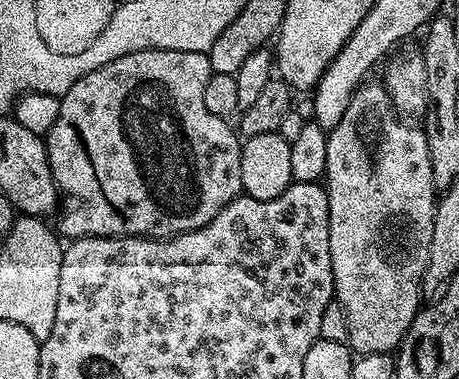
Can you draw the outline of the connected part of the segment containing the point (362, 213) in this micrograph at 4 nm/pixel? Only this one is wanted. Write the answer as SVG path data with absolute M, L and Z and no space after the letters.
M366 81L351 97L351 105L347 105L347 113L339 120L335 129L327 132L327 169L323 176L323 186L329 202L329 236L331 237L331 269L333 270L333 290L336 302L343 305L343 313L347 313L348 344L357 355L371 353L393 353L401 345L401 338L407 333L411 321L423 303L421 282L427 269L427 253L431 249L431 225L437 208L438 192L433 186L431 177L431 157L427 153L427 137L420 126L412 127L412 122L406 121L397 114L391 105L389 94L380 82Z

